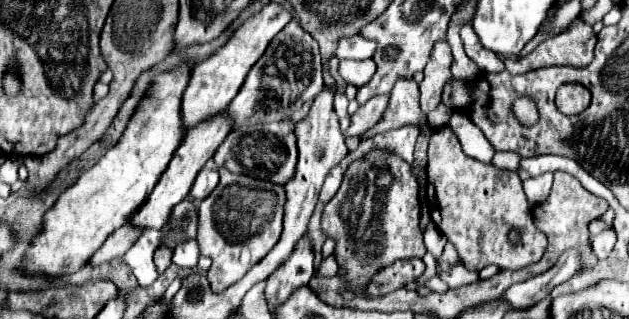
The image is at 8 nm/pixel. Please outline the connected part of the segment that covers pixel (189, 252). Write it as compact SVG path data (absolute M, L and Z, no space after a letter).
M187 239L179 243L173 251L173 263L183 269L193 269L199 261L199 245L195 239Z

